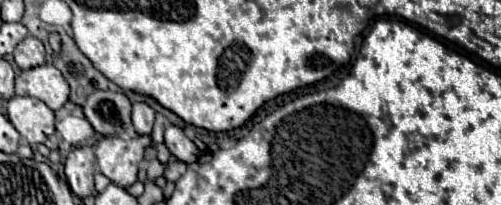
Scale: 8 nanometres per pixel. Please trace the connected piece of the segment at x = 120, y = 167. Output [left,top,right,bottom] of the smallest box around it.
[96,137,150,189]

